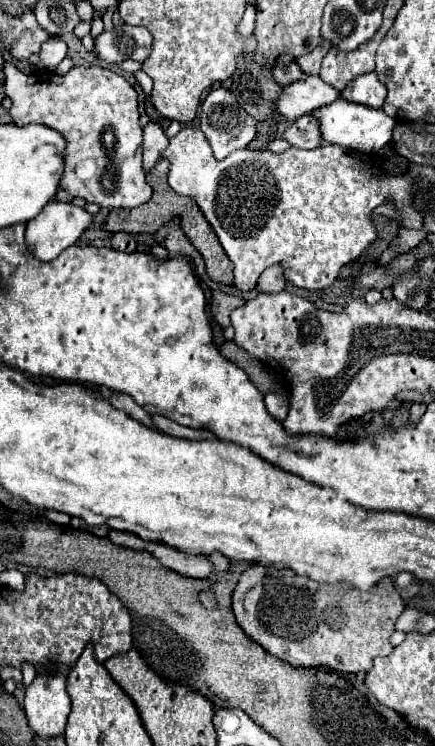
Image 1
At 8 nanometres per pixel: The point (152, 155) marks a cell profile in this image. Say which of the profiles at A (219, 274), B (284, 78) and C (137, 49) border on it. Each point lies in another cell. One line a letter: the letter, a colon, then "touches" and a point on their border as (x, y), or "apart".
A: touches (154, 165)
B: apart
C: apart

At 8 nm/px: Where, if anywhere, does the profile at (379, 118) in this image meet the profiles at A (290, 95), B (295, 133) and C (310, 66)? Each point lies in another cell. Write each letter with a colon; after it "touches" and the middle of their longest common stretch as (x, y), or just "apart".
A: touches (326, 105)
B: touches (320, 125)
C: apart

